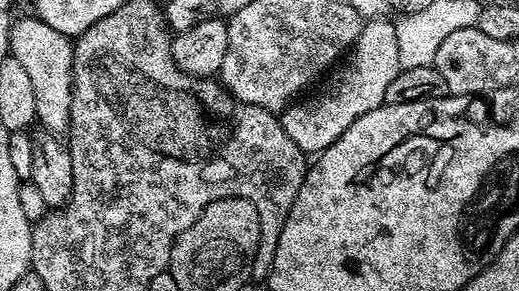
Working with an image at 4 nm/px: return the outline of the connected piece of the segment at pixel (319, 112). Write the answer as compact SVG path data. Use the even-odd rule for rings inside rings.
M385 17L370 18L362 26L357 42L351 48L353 60L342 73L341 84L330 99L317 99L314 103L298 102L280 112L279 118L287 137L291 137L291 141L295 141L301 151L326 151L356 119L363 117L363 113L380 107L385 102L387 85L391 85L391 81L395 81L397 74L403 69L399 61L397 23L388 23L387 20Z

